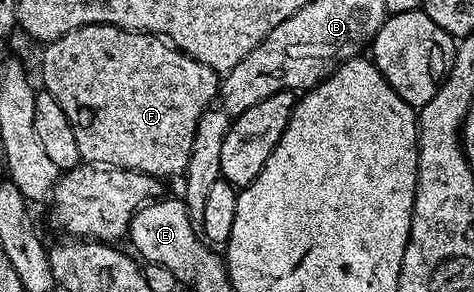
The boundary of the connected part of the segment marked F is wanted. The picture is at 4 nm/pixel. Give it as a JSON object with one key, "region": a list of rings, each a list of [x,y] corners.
{"region":[[[85,25],[60,39],[49,42],[42,53],[42,85],[41,88],[60,103],[64,115],[68,115],[68,123],[72,123],[72,131],[76,135],[76,144],[80,147],[82,161],[87,165],[100,165],[112,169],[135,169],[159,179],[185,174],[186,164],[192,155],[192,139],[196,139],[196,123],[200,123],[200,115],[218,90],[219,74],[212,67],[192,59],[187,53],[175,49],[169,41],[153,34],[132,29],[117,29],[115,25]]]}

